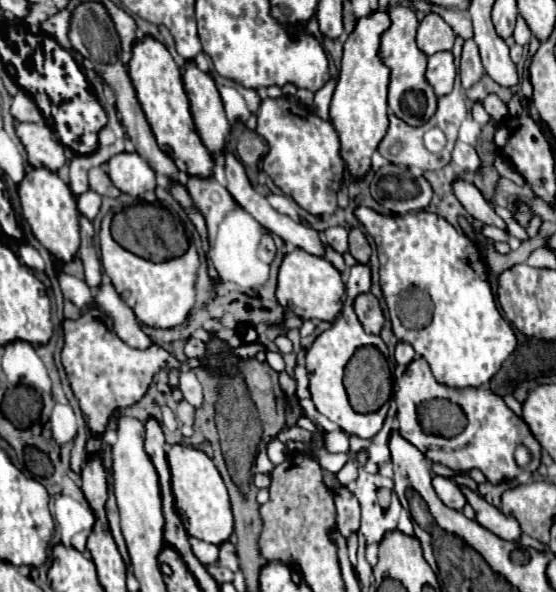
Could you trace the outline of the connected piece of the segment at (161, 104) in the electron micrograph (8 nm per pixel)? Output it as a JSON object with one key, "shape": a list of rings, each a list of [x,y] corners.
{"shape":[[[145,36],[143,40],[133,42],[131,60],[127,62],[127,72],[135,88],[137,100],[141,104],[141,110],[145,112],[145,118],[161,150],[175,162],[179,170],[185,170],[189,176],[199,176],[199,178],[211,176],[215,162],[211,160],[211,154],[207,152],[195,130],[183,78],[167,46],[155,40],[153,36]]]}

